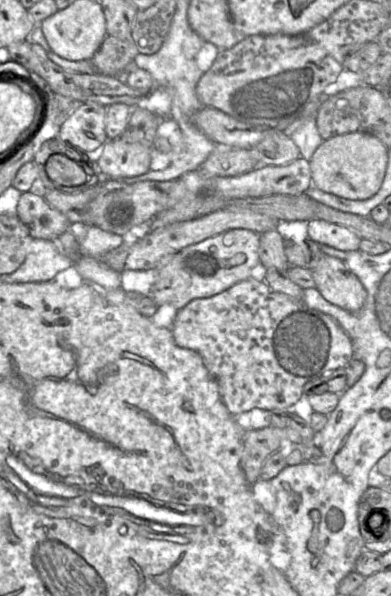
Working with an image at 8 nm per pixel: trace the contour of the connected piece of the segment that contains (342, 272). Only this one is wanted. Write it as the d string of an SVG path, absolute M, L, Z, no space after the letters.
M324 254L311 271L316 289L328 302L349 312L362 308L367 291L343 260Z

